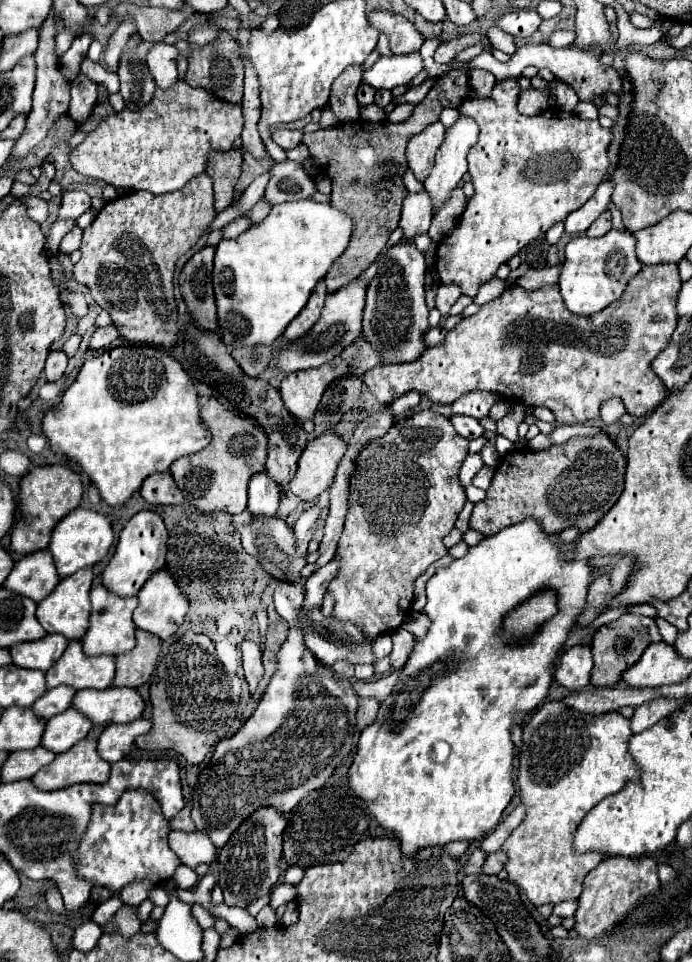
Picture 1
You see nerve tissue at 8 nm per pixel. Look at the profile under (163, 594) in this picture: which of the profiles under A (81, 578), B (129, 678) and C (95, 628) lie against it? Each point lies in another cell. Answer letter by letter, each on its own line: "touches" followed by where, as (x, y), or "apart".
A: apart
B: touches (150, 633)
C: touches (133, 612)

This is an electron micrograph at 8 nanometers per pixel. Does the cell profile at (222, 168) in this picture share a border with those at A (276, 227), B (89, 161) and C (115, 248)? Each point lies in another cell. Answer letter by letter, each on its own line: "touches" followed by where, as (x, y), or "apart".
A: apart
B: touches (211, 154)
C: touches (212, 191)

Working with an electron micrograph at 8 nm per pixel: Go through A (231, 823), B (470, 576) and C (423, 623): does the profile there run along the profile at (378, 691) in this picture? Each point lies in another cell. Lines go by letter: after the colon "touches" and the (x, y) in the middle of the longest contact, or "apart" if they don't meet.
A: touches (353, 690)
B: touches (393, 688)
C: apart

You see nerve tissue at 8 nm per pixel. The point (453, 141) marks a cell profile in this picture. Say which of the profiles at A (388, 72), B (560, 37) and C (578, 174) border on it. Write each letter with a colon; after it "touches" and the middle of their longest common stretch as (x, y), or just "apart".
A: apart
B: apart
C: touches (477, 136)

